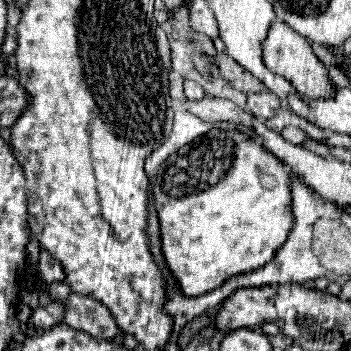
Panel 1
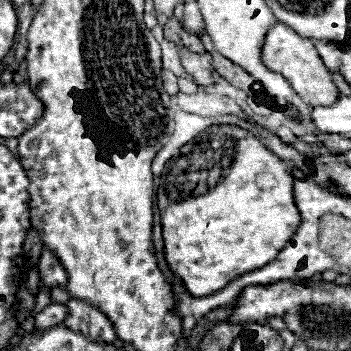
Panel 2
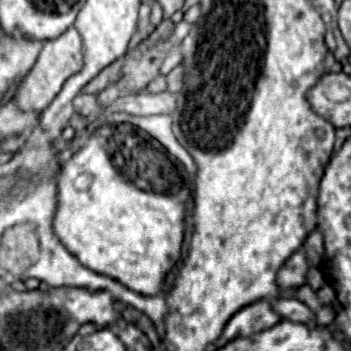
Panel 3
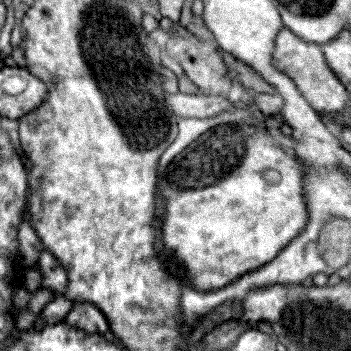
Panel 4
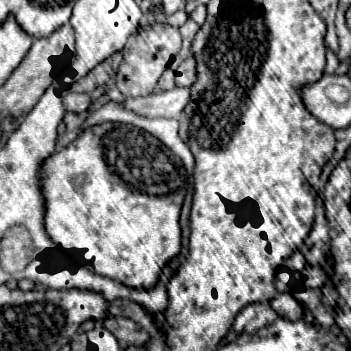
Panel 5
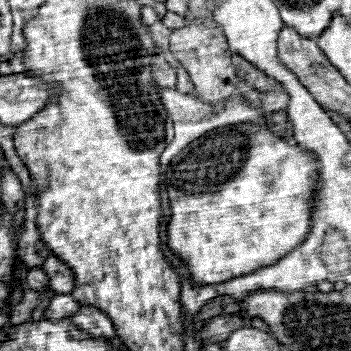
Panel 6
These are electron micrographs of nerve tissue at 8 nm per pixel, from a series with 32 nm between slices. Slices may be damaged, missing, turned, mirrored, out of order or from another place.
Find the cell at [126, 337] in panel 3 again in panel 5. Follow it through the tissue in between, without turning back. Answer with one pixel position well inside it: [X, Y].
[127, 333]

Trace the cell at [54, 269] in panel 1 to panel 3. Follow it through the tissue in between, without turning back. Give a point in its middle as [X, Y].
[292, 275]

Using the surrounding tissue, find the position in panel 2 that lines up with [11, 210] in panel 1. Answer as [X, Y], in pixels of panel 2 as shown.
[12, 207]

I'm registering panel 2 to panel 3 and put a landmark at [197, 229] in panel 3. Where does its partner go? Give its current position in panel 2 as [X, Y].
[151, 236]

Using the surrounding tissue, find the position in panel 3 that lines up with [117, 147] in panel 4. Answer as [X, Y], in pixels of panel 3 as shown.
[236, 152]

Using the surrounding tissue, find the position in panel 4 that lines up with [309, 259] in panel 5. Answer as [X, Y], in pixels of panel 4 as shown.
[36, 260]

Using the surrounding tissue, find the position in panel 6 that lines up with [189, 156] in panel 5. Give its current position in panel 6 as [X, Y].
[163, 156]

